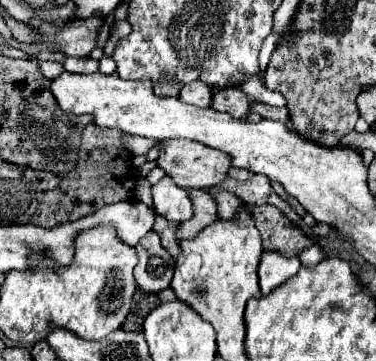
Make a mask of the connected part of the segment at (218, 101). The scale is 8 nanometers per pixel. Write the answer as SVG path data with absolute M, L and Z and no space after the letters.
M225 87L225 89L217 89L213 93L211 107L215 111L229 113L235 119L247 119L251 101L249 101L249 97L239 87Z

